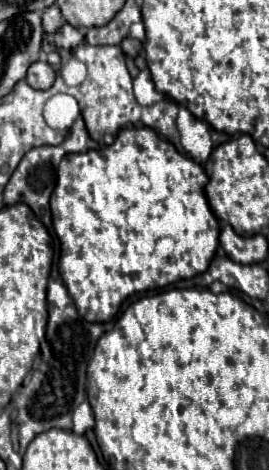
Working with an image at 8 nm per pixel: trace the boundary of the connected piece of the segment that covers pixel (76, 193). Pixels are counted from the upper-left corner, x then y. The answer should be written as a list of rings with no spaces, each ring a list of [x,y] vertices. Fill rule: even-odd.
[[[123,129],[119,131],[119,135],[115,137],[115,141],[107,147],[101,149],[93,149],[87,153],[77,153],[77,155],[67,155],[63,157],[61,165],[59,165],[59,177],[57,177],[57,187],[51,195],[51,213],[53,213],[53,227],[59,241],[61,241],[61,259],[59,259],[59,273],[61,279],[77,307],[77,313],[91,323],[105,323],[111,321],[115,317],[115,313],[119,311],[119,305],[133,293],[139,291],[149,291],[149,289],[157,289],[157,287],[165,287],[169,283],[175,283],[179,279],[191,279],[195,275],[201,275],[203,271],[207,271],[211,259],[215,257],[215,251],[219,247],[219,223],[215,219],[215,215],[209,209],[209,203],[205,199],[203,187],[207,183],[207,173],[205,169],[185,157],[183,153],[179,153],[175,149],[175,145],[163,137],[159,137],[153,129]]]

